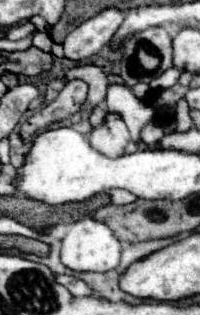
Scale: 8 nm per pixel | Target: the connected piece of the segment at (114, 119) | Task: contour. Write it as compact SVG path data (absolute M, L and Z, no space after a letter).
M106 113L106 119L100 127L94 127L92 133L88 135L90 145L108 157L118 157L124 153L128 141L130 141L130 133L128 127L124 125L124 121L120 121L120 115L116 113Z

